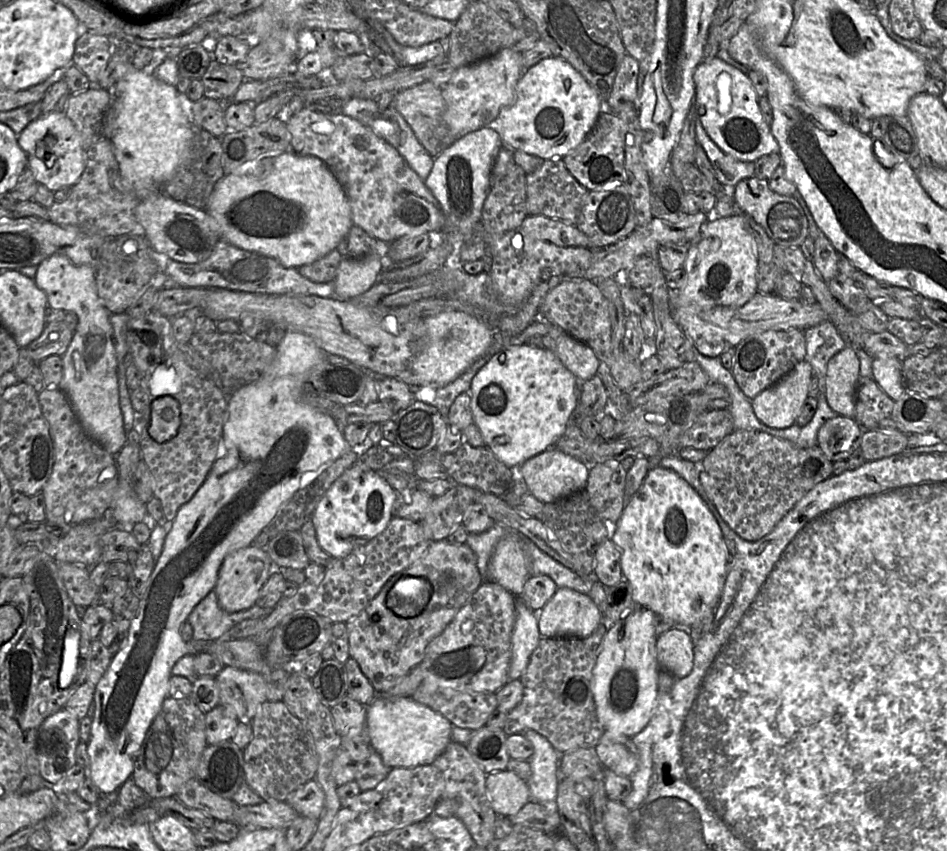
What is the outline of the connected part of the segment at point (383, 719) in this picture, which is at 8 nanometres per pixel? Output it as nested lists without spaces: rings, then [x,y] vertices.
[[[377,696],[366,706],[364,729],[371,749],[392,769],[431,765],[452,741],[452,726],[443,715],[410,697]]]

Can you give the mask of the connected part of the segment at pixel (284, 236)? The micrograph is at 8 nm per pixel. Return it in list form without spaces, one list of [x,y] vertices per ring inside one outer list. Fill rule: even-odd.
[[[287,150],[282,152],[277,157],[274,157],[273,168],[263,178],[255,178],[252,176],[237,176],[233,173],[225,174],[215,184],[206,207],[206,212],[215,220],[220,234],[220,239],[224,239],[231,245],[240,249],[273,258],[286,268],[297,269],[301,266],[313,263],[314,261],[317,261],[326,256],[332,250],[337,249],[339,243],[343,239],[347,238],[352,226],[354,225],[348,197],[332,171],[321,159],[310,155],[299,155],[292,150]]]

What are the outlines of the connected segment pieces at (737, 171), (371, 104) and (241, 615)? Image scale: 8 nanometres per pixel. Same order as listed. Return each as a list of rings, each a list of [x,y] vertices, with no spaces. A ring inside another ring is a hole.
[[[698,118],[695,133],[697,144],[705,150],[716,179],[723,187],[734,188],[739,181],[754,176],[755,162],[739,161],[724,153],[709,137]]]
[[[352,97],[345,103],[342,114],[358,120],[369,127],[376,135],[391,144],[421,180],[424,181],[428,177],[435,158],[426,151],[416,138],[412,128],[394,107],[390,106],[386,109],[380,109],[377,100]]]
[[[212,590],[194,607],[189,614],[187,621],[192,626],[193,639],[195,641],[215,641],[229,629],[243,620],[264,617],[265,615],[269,614],[271,610],[272,609],[263,608],[255,604],[246,610],[233,613],[227,612],[220,606],[216,593],[214,590]]]

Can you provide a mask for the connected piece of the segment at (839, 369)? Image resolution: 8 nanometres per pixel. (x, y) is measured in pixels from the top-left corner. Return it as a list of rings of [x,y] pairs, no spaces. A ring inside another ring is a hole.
[[[847,346],[829,360],[825,376],[826,400],[838,416],[854,416],[859,382],[860,361]]]

